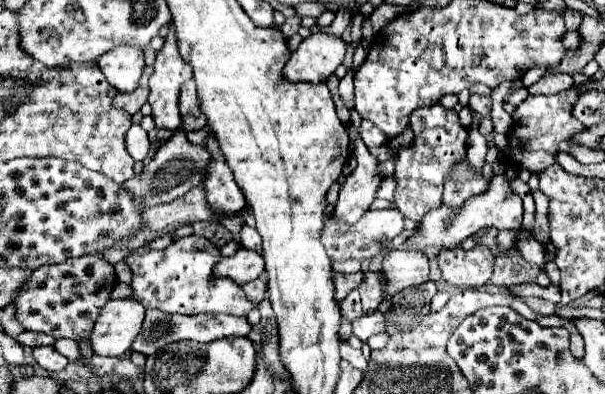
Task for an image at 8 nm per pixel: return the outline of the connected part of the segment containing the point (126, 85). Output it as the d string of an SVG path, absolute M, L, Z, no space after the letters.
M117 46L99 58L99 68L107 82L121 92L129 92L139 86L143 66L143 50L135 46Z

